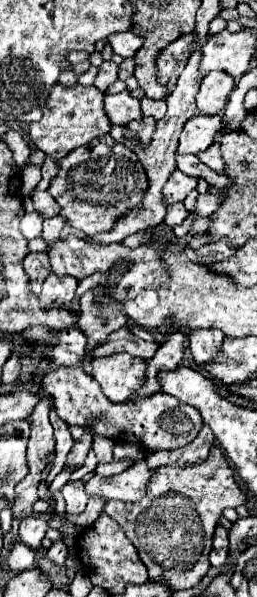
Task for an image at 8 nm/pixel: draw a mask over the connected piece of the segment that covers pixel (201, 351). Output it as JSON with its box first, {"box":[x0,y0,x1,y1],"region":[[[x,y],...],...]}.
{"box":[189,329,225,365],"region":[[[219,329],[193,331],[193,337],[189,339],[189,351],[191,351],[195,363],[205,365],[205,363],[213,361],[219,355],[223,339],[225,339],[225,335]]]}

